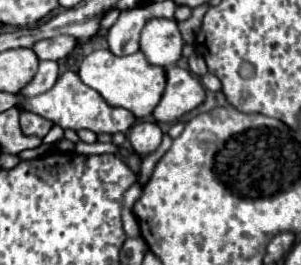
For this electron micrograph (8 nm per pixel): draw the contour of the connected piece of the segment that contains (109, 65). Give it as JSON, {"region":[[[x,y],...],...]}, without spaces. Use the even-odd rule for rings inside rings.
{"region":[[[94,50],[88,54],[78,70],[82,82],[102,94],[110,106],[120,106],[130,110],[136,118],[146,118],[152,114],[160,102],[166,88],[166,70],[150,64],[142,50],[130,56],[114,56],[110,50]]]}

